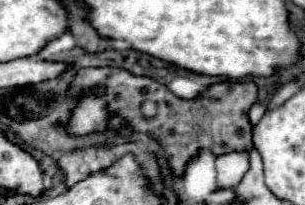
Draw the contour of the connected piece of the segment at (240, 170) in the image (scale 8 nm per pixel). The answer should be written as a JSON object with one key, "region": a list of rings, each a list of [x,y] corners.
{"region":[[[234,151],[220,155],[216,161],[216,185],[218,189],[232,189],[238,185],[238,181],[244,177],[248,171],[250,161],[248,161],[248,151]]]}

